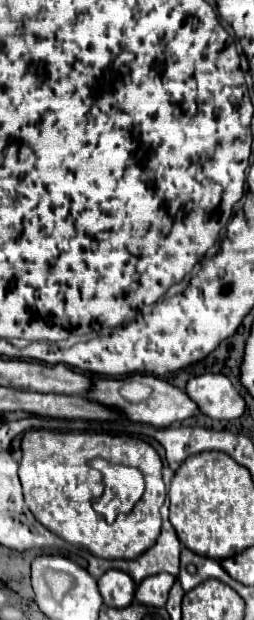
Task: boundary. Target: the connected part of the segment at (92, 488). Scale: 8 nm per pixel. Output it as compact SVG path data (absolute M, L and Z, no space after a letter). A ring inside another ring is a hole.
M30 430L22 438L20 482L24 488L24 500L34 518L72 546L86 548L94 556L106 560L130 560L140 556L158 538L162 526L160 508L166 500L166 486L160 470L160 456L142 438L110 434L60 434L50 430ZM92 458L106 458L116 464L138 466L146 478L146 492L142 500L138 500L128 516L118 516L114 524L106 524L106 520L92 508L92 498L102 492L102 476L88 466Z

